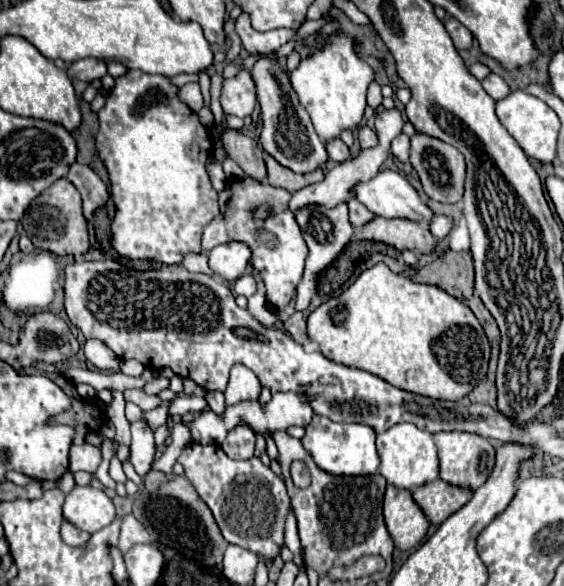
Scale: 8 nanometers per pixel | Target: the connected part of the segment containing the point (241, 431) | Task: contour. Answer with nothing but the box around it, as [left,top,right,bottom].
[220,427,256,459]

